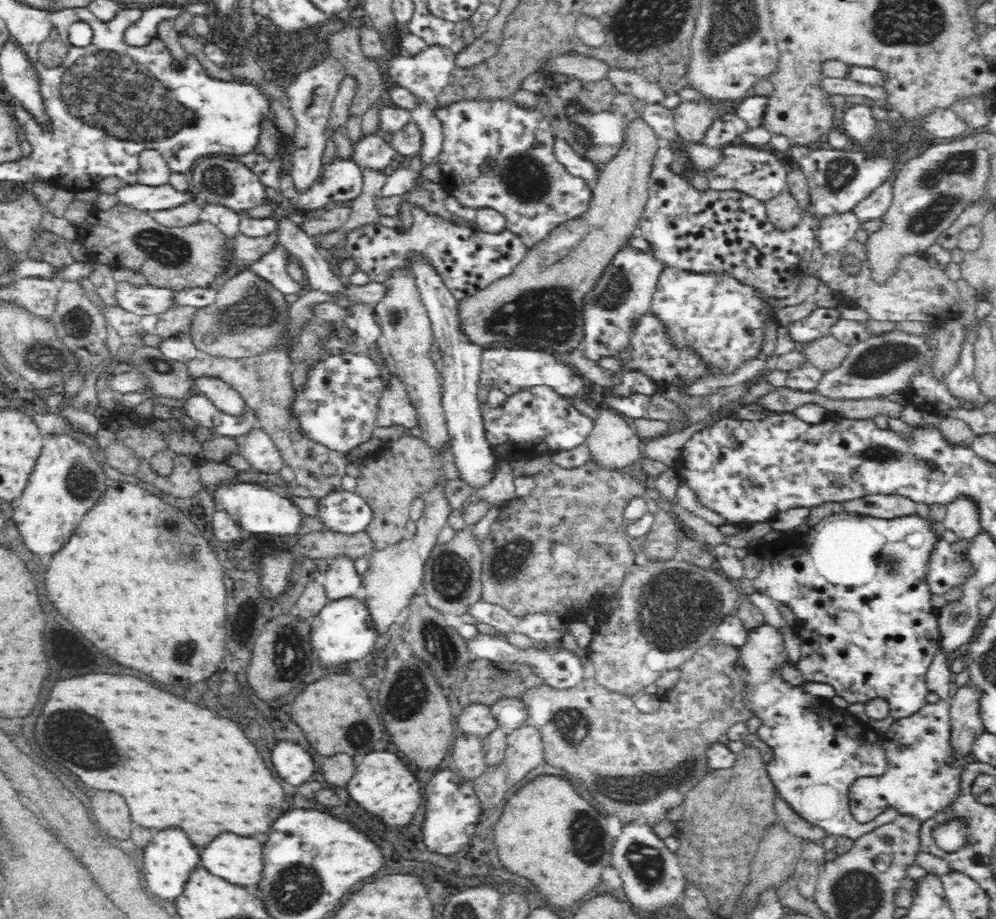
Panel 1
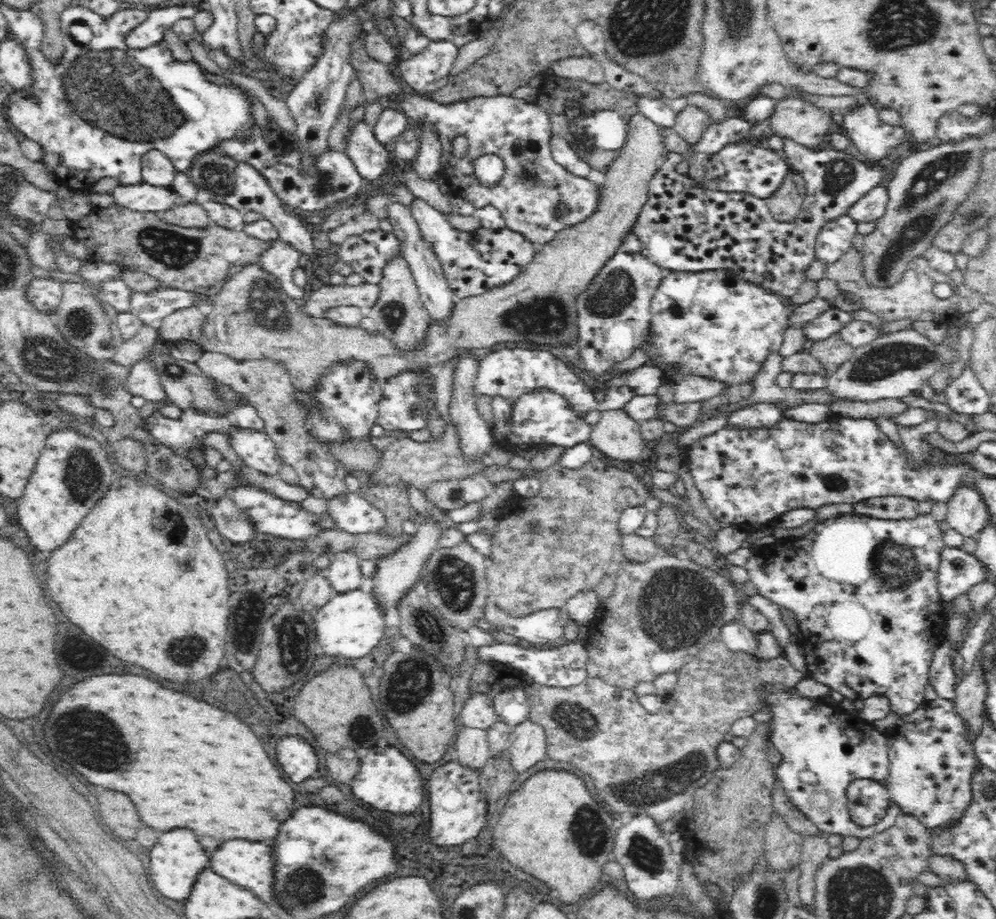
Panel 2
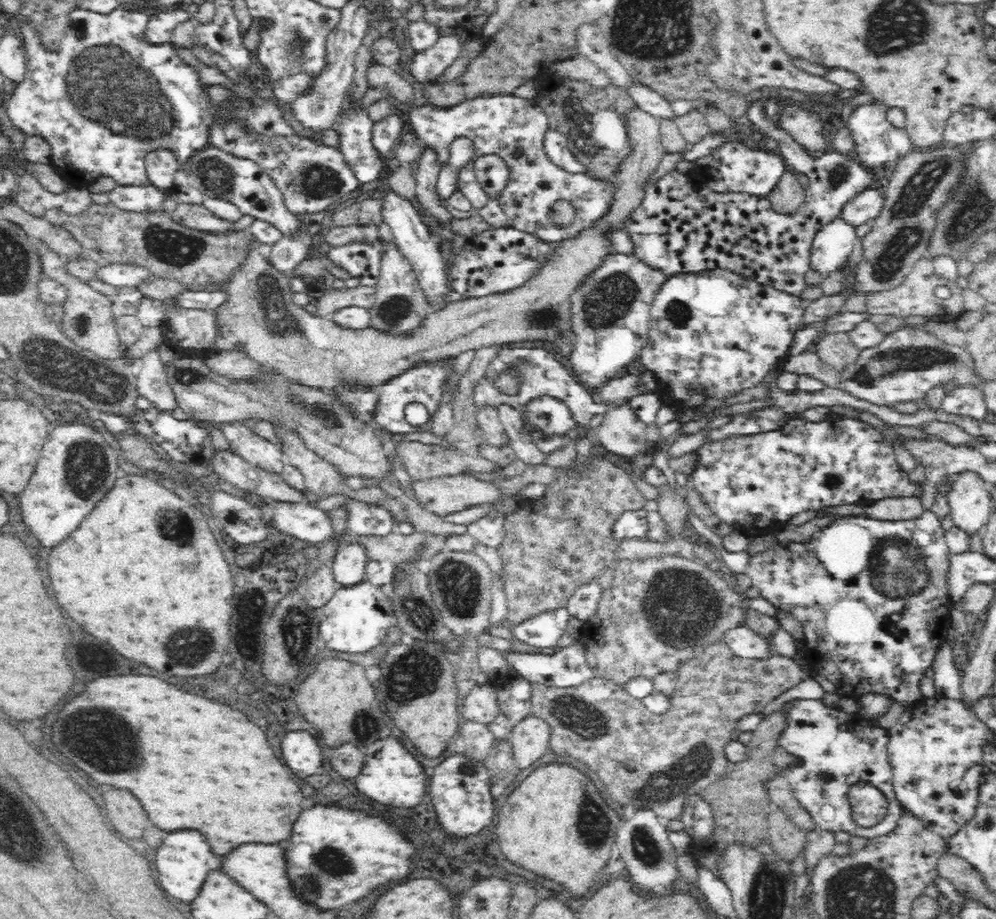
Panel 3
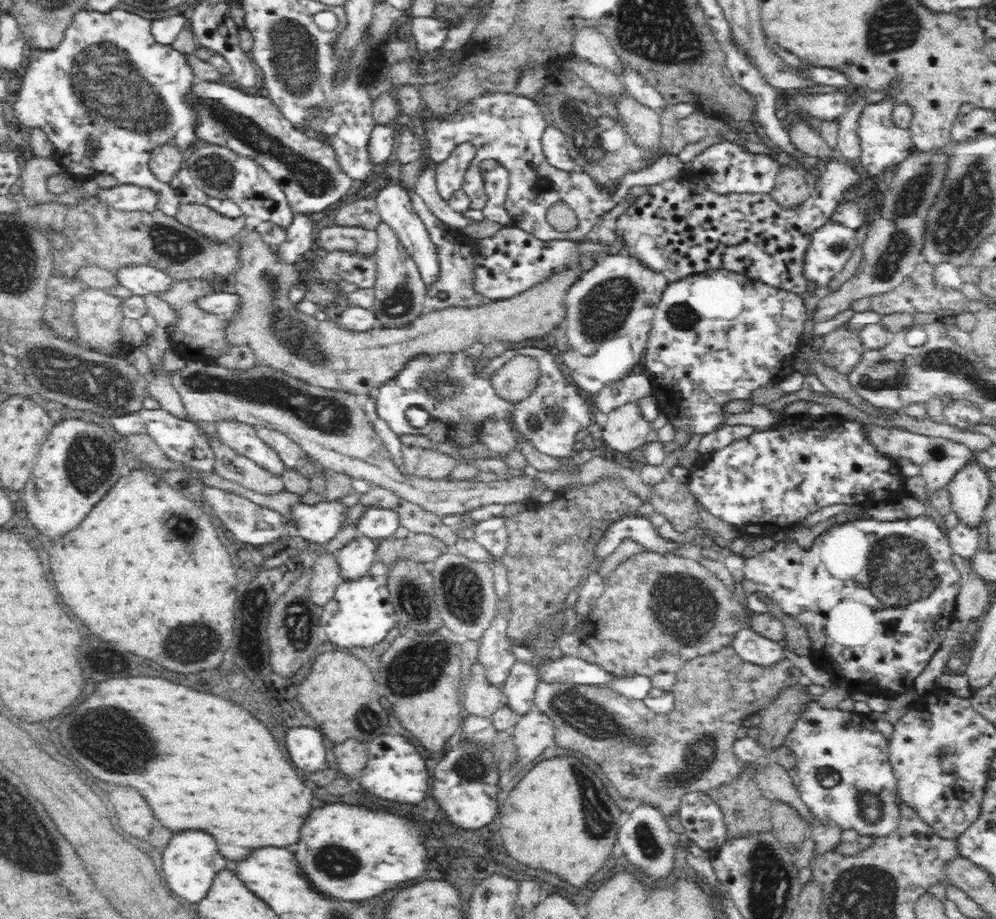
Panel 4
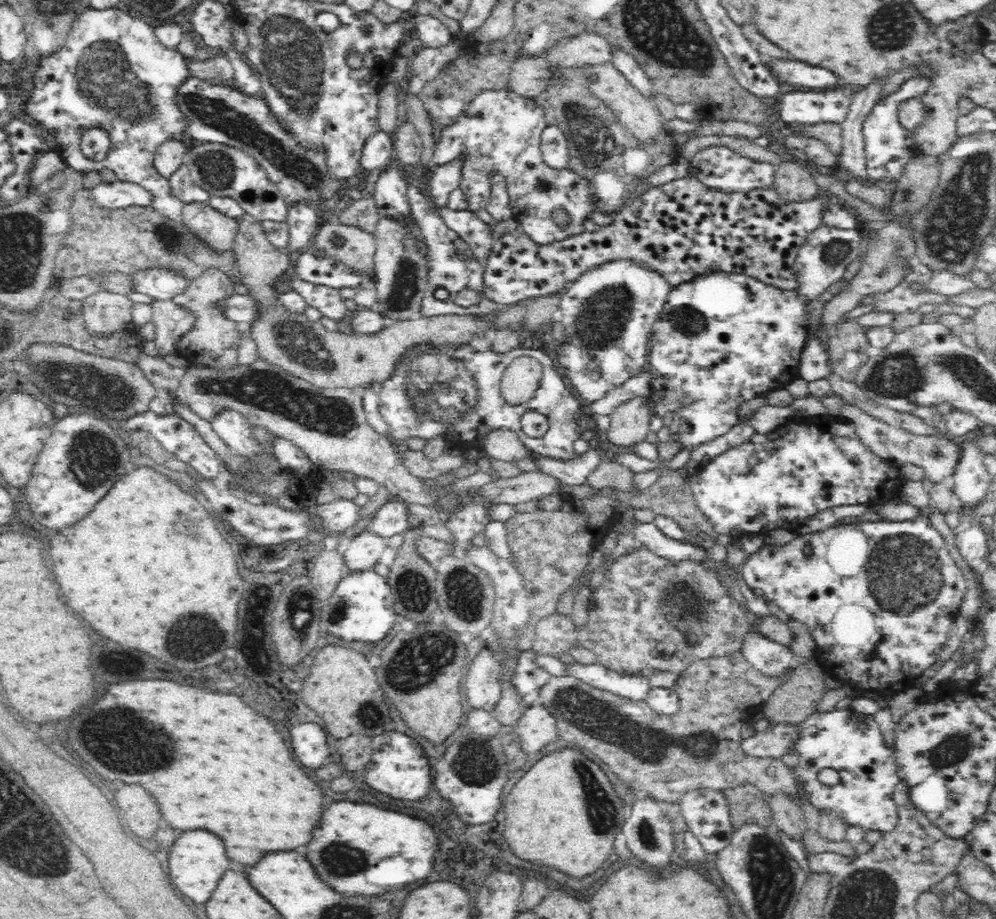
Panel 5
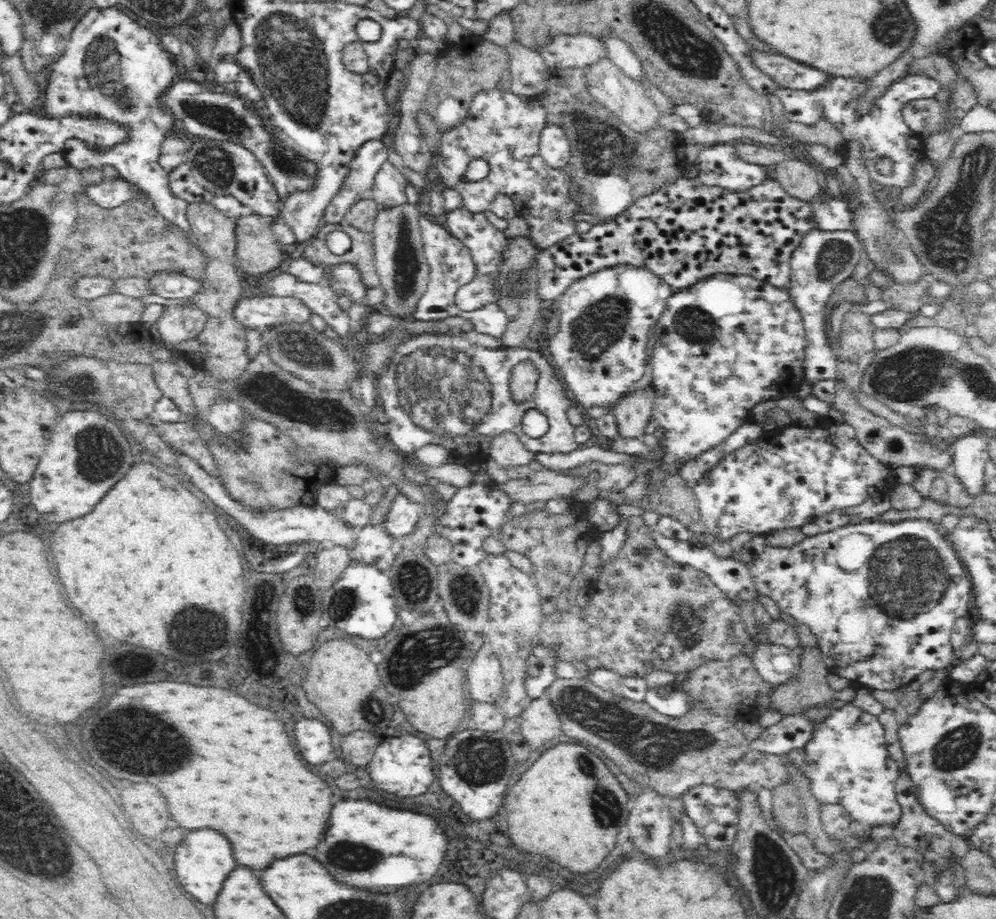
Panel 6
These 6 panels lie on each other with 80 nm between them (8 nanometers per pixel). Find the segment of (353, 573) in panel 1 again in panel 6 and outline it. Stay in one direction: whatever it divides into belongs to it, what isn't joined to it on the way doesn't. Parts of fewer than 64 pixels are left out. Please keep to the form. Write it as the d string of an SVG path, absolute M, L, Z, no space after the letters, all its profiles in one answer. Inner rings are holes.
M383 523L360 528L356 539L356 546L351 549L350 559L354 562L375 564L382 554L391 549L394 539L387 532Z

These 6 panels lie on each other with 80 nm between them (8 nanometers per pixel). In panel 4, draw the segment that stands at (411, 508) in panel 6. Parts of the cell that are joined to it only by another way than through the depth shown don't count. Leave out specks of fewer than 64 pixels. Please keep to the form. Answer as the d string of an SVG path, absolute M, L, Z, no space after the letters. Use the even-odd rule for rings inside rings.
M368 507L356 523L356 527L362 534L378 540L394 537L400 526L400 514L396 510L376 507Z

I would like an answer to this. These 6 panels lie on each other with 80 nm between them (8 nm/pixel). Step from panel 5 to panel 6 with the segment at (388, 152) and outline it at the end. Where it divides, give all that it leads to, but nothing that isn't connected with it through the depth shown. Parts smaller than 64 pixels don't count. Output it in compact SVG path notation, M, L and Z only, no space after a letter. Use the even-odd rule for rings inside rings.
M382 138L367 140L356 149L351 161L347 164L349 174L346 176L341 190L324 211L323 223L343 224L349 209L363 197L369 195L373 188L376 172L380 165L388 159L387 149Z

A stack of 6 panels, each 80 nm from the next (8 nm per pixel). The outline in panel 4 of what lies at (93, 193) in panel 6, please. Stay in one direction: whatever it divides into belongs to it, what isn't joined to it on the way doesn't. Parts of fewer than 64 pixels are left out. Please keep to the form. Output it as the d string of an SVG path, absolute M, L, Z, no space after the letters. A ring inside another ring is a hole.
M118 184L110 188L100 188L96 195L99 200L116 210L153 211L158 197L150 188L140 185Z

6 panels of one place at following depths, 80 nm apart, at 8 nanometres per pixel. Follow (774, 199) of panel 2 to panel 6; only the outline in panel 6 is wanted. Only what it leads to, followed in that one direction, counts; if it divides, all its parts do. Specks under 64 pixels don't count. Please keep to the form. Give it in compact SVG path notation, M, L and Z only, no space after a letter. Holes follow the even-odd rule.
M789 157L786 161L774 165L777 169L777 180L787 195L809 201L823 191L822 175L819 169L800 159Z

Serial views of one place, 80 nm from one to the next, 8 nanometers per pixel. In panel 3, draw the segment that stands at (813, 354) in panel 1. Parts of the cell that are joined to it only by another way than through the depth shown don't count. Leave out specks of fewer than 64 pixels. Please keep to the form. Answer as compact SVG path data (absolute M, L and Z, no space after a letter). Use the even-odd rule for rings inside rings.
M848 332L822 333L810 350L837 371L842 371L848 364L856 362L861 352L861 348L854 344Z

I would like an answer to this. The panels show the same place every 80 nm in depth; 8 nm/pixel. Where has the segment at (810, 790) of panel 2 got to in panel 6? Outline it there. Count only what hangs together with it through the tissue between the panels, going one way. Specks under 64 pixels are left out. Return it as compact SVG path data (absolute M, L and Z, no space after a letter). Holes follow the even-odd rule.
M853 701L815 724L814 734L804 746L806 755L799 771L811 780L810 790L818 803L844 805L850 818L867 828L897 824L902 816L896 796L900 771L890 758L884 736L886 730L878 717L856 707Z

